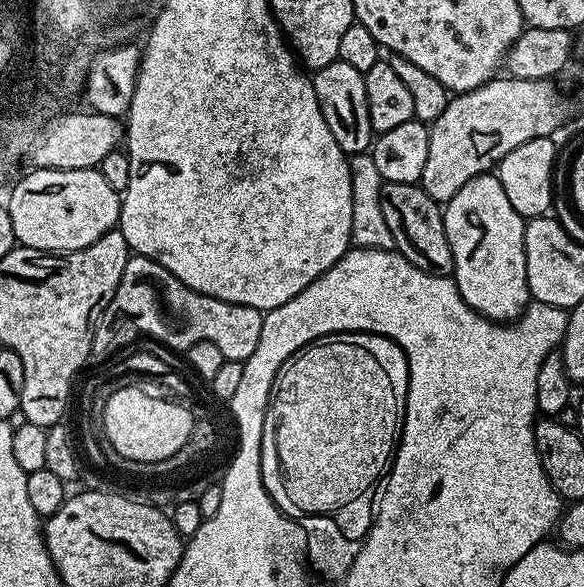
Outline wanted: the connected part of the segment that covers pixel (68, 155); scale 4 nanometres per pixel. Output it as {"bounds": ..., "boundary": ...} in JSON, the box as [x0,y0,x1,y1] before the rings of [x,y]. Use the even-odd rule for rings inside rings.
{"bounds":[29,109,125,169],"boundary":[[[82,109],[76,115],[63,115],[60,119],[51,119],[42,128],[41,134],[29,151],[29,162],[32,168],[38,169],[95,169],[106,155],[113,153],[124,142],[125,127],[114,115],[99,115],[90,109]]]}

